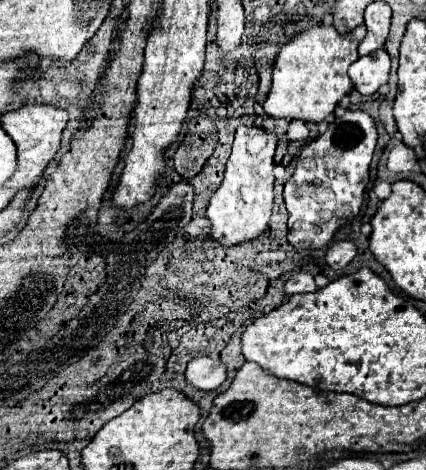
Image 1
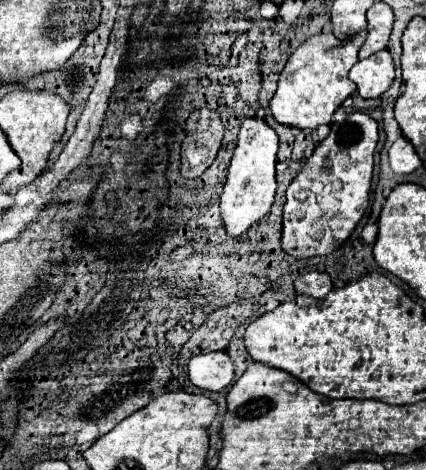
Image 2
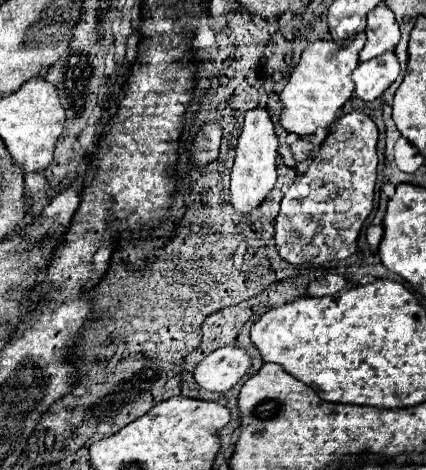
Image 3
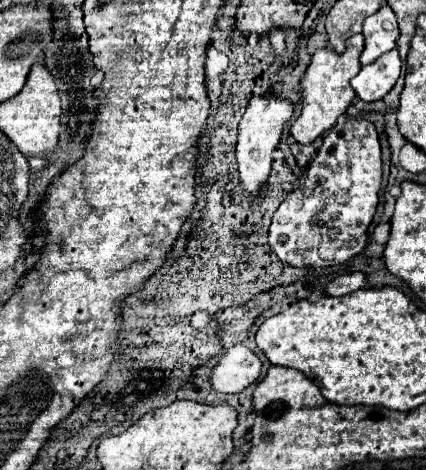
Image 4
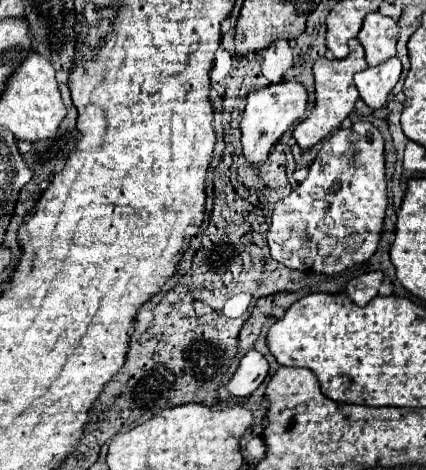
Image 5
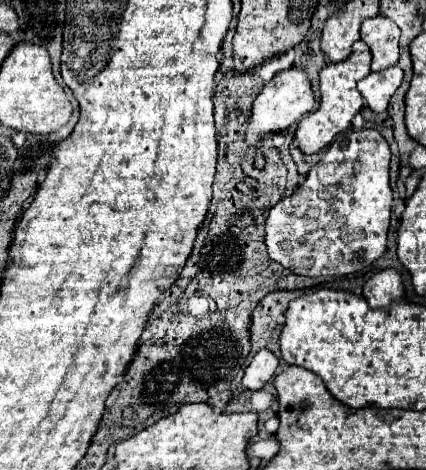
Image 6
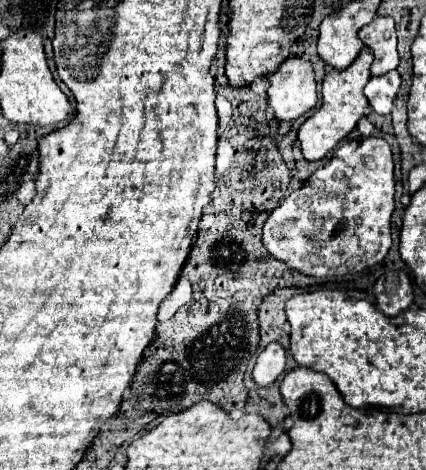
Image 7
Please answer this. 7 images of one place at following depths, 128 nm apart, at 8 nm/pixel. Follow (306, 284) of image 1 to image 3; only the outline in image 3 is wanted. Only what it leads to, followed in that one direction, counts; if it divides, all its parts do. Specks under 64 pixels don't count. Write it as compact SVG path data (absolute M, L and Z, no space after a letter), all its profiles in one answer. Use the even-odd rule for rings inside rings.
M330 272L330 274L326 274L326 276L322 276L322 278L314 280L314 282L310 282L308 288L306 288L306 294L308 294L308 296L316 296L316 298L332 296L332 294L336 294L338 290L342 290L344 286L346 286L346 280L344 280L342 276Z

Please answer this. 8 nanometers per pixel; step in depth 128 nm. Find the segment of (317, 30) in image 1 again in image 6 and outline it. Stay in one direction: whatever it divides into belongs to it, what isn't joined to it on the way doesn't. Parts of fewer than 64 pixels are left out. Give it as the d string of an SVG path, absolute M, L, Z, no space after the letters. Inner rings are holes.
M358 40L354 42L354 48L352 48L352 54L344 60L344 62L338 62L338 64L326 64L322 70L320 70L320 106L318 110L306 114L300 122L298 122L298 128L296 128L296 140L298 140L298 148L304 152L304 154L314 154L318 150L322 150L324 146L328 146L336 134L344 132L354 114L358 114L364 106L364 98L362 94L356 90L356 82L362 80L364 76L370 74L370 50L368 46Z

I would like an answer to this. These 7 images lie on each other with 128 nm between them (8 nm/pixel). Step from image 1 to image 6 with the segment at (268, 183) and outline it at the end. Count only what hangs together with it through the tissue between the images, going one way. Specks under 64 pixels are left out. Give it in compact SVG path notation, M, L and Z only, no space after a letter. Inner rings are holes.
M290 68L278 72L256 96L254 106L252 106L252 116L248 120L248 130L246 130L246 144L250 148L256 148L258 142L274 132L284 132L288 126L294 122L300 122L300 118L314 108L314 96L310 88L310 80L304 70L300 68Z

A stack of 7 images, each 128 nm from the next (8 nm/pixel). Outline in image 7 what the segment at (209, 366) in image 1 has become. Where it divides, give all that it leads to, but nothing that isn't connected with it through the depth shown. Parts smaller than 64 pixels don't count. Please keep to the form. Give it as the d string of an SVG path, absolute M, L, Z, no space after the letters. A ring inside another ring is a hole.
M272 342L258 354L256 366L252 370L252 380L258 386L270 386L284 372L284 366L286 350L278 342Z

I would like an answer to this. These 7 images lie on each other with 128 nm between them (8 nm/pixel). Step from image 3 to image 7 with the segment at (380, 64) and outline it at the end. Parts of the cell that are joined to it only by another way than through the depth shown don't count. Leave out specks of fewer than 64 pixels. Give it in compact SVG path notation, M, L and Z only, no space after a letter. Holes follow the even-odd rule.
M392 70L382 76L372 76L368 80L368 84L364 86L364 96L368 98L368 102L376 114L390 114L390 108L398 94L400 82L402 80L400 80L398 70Z

